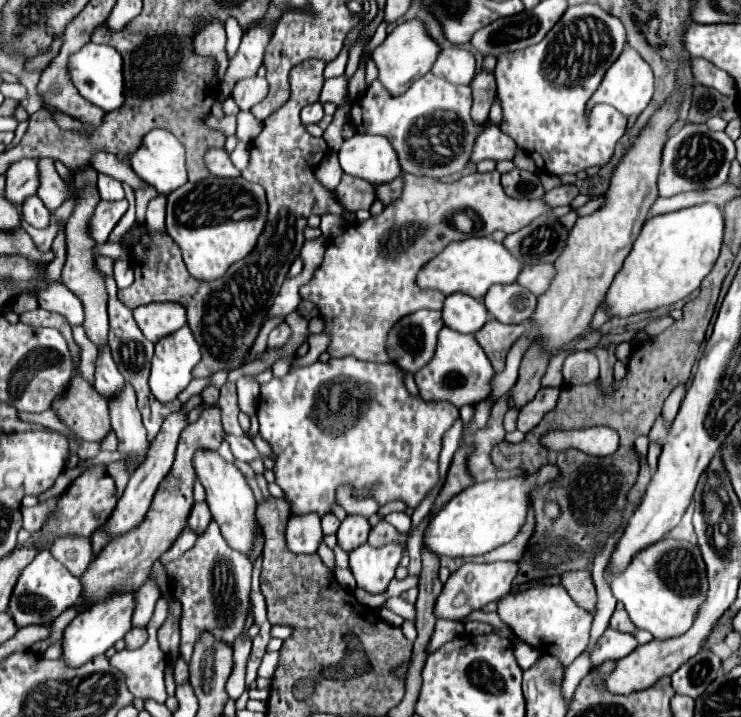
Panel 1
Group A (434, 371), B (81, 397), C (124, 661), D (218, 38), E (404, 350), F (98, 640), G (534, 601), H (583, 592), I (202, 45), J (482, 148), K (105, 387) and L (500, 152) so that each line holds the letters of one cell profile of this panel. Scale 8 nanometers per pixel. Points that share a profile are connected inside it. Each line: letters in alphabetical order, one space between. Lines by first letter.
A
B
C
D I
E
F
G
H
J L
K

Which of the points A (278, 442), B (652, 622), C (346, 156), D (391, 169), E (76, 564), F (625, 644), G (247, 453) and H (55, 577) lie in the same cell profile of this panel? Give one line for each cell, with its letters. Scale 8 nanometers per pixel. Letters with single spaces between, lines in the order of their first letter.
A
B
C D
E
F
G
H

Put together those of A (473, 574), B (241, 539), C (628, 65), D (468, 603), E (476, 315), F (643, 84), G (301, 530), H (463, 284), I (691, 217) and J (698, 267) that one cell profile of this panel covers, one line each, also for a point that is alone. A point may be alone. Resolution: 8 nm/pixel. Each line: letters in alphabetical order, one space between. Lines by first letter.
A D
B
C F
E
G
H
I J

